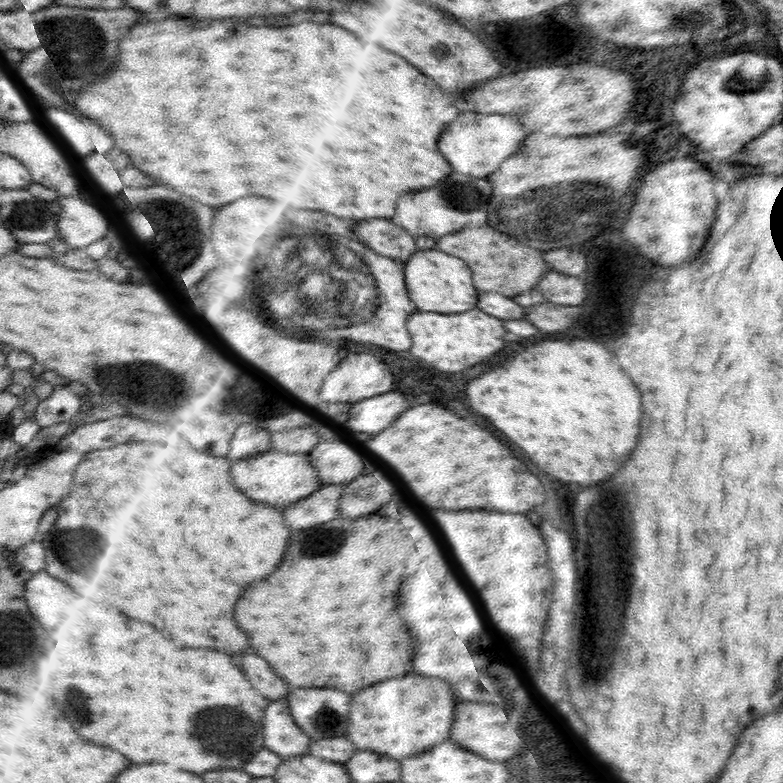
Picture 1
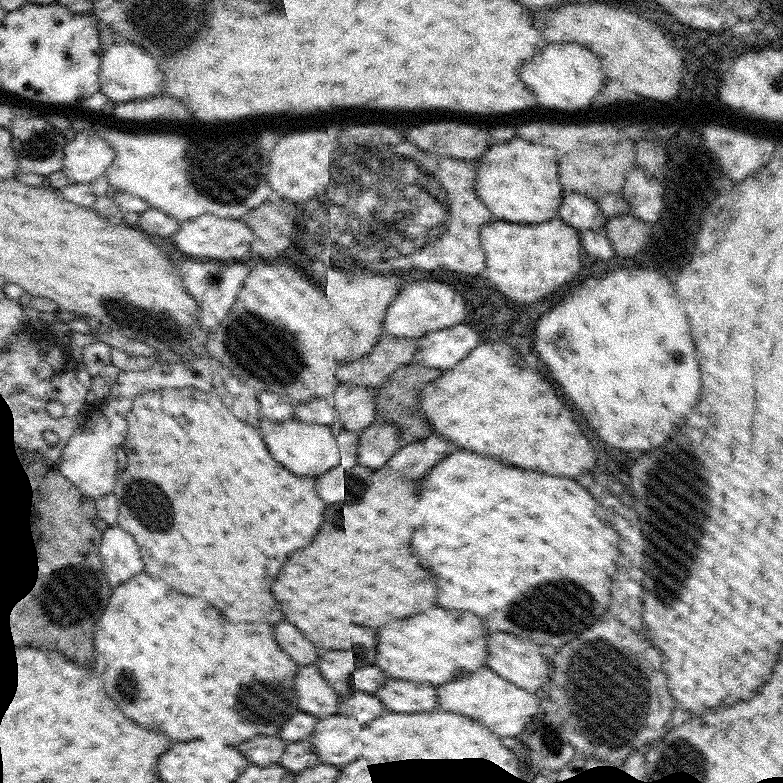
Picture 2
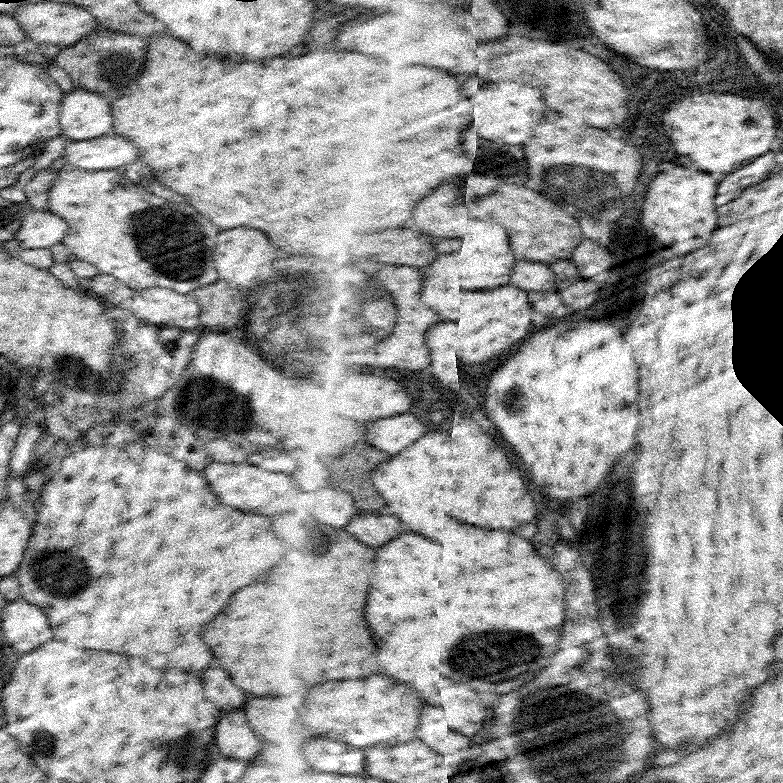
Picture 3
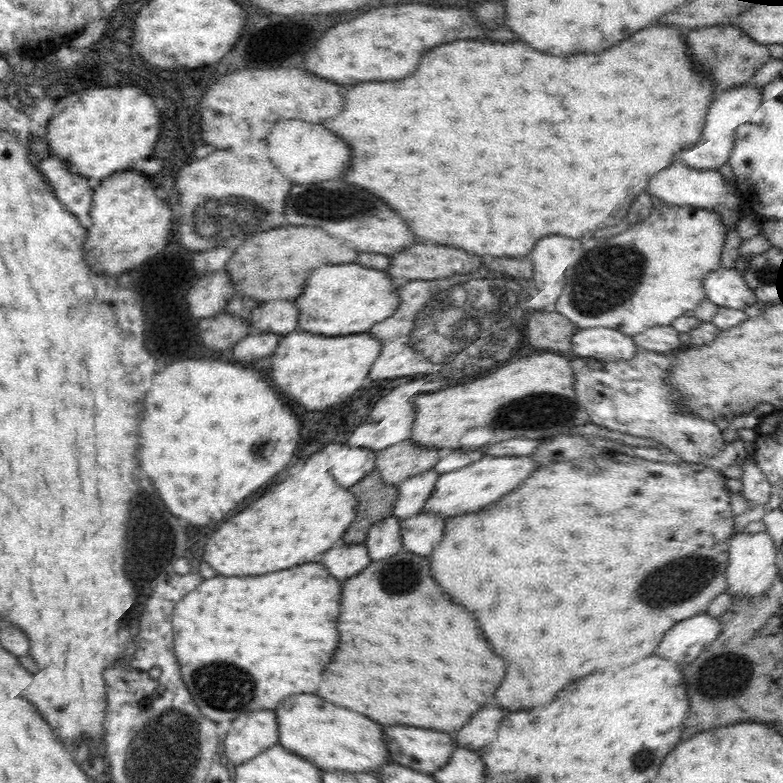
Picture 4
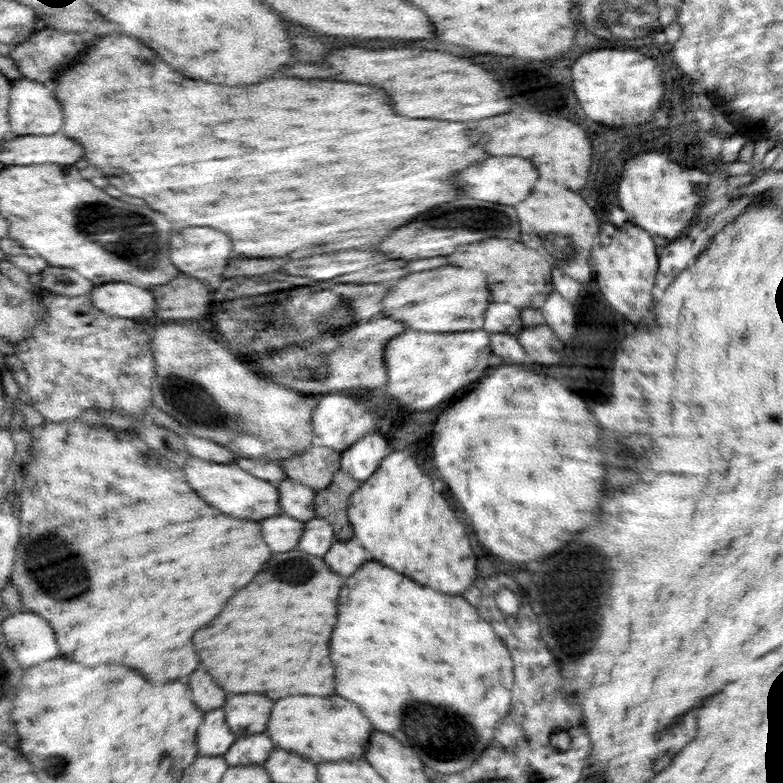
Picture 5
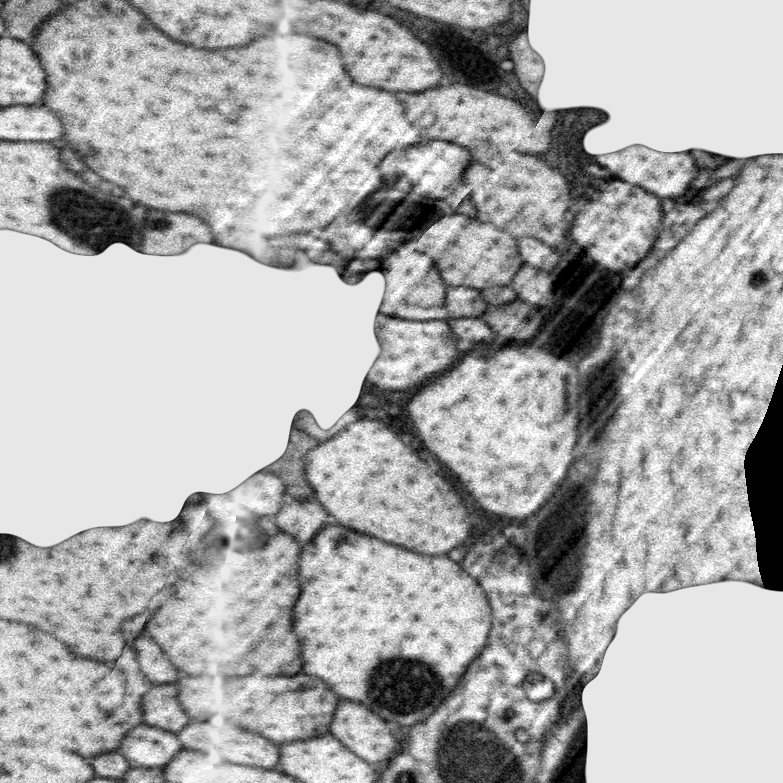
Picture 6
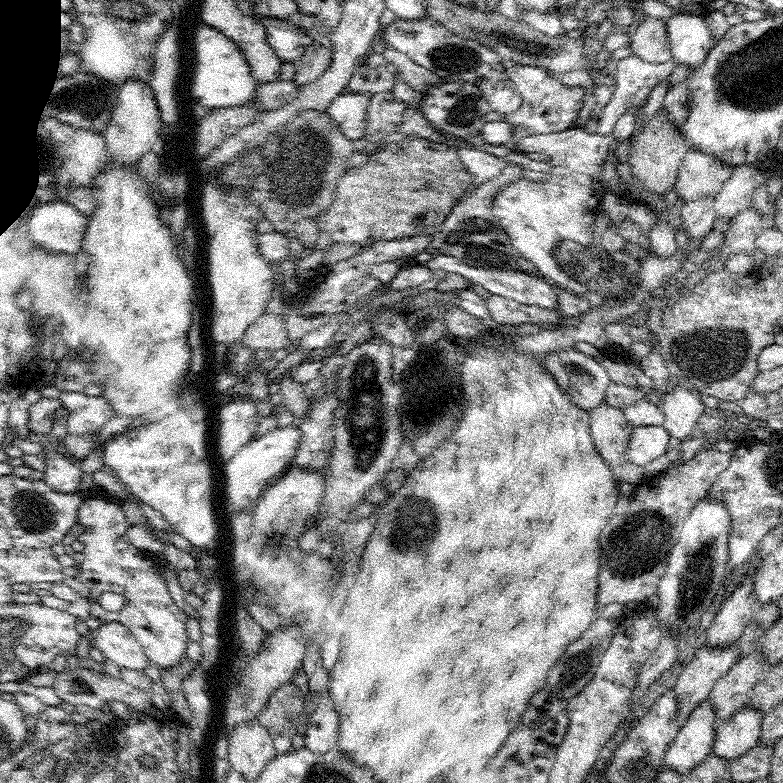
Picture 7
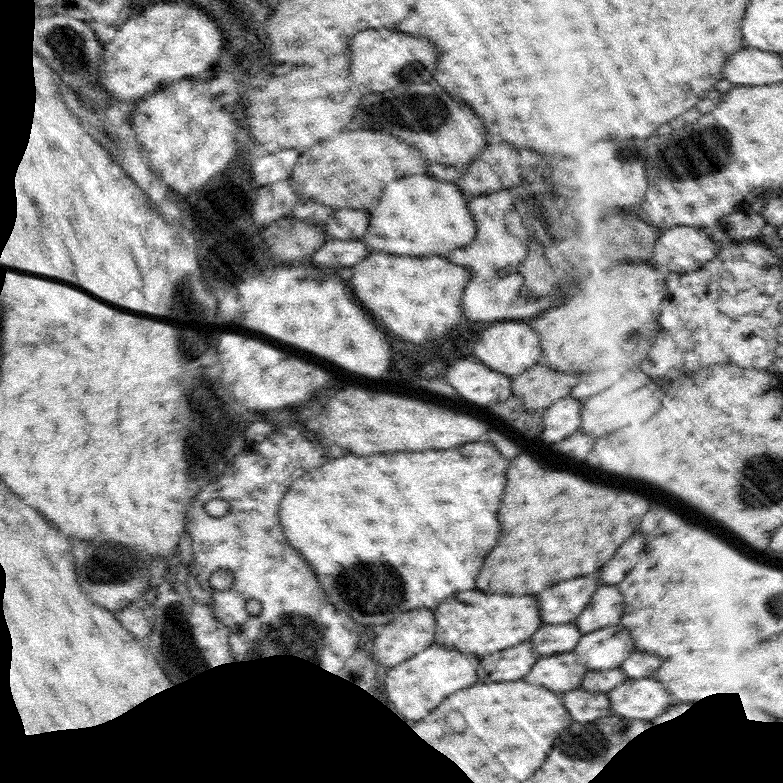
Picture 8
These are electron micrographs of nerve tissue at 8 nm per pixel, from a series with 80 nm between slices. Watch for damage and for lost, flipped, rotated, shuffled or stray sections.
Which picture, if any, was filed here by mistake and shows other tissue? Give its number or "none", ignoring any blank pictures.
7

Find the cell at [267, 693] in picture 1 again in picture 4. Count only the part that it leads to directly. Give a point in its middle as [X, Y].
[484, 727]

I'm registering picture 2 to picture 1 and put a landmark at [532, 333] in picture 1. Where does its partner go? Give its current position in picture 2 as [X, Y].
[613, 258]

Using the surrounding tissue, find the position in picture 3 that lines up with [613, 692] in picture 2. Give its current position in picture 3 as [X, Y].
[575, 738]

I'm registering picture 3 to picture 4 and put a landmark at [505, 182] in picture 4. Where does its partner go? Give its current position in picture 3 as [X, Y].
[296, 186]

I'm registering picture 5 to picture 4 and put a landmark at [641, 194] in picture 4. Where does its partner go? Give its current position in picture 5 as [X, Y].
[102, 162]

